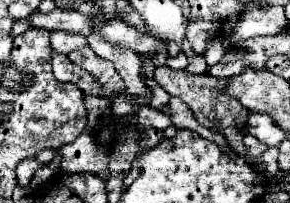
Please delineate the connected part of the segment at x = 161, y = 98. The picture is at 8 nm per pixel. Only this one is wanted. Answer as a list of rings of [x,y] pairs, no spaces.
[[[145,77],[145,81],[147,81],[147,85],[149,85],[149,89],[153,91],[153,103],[151,103],[151,109],[157,109],[159,105],[165,105],[165,103],[169,103],[169,95],[153,81],[153,79],[149,79],[149,77]]]

